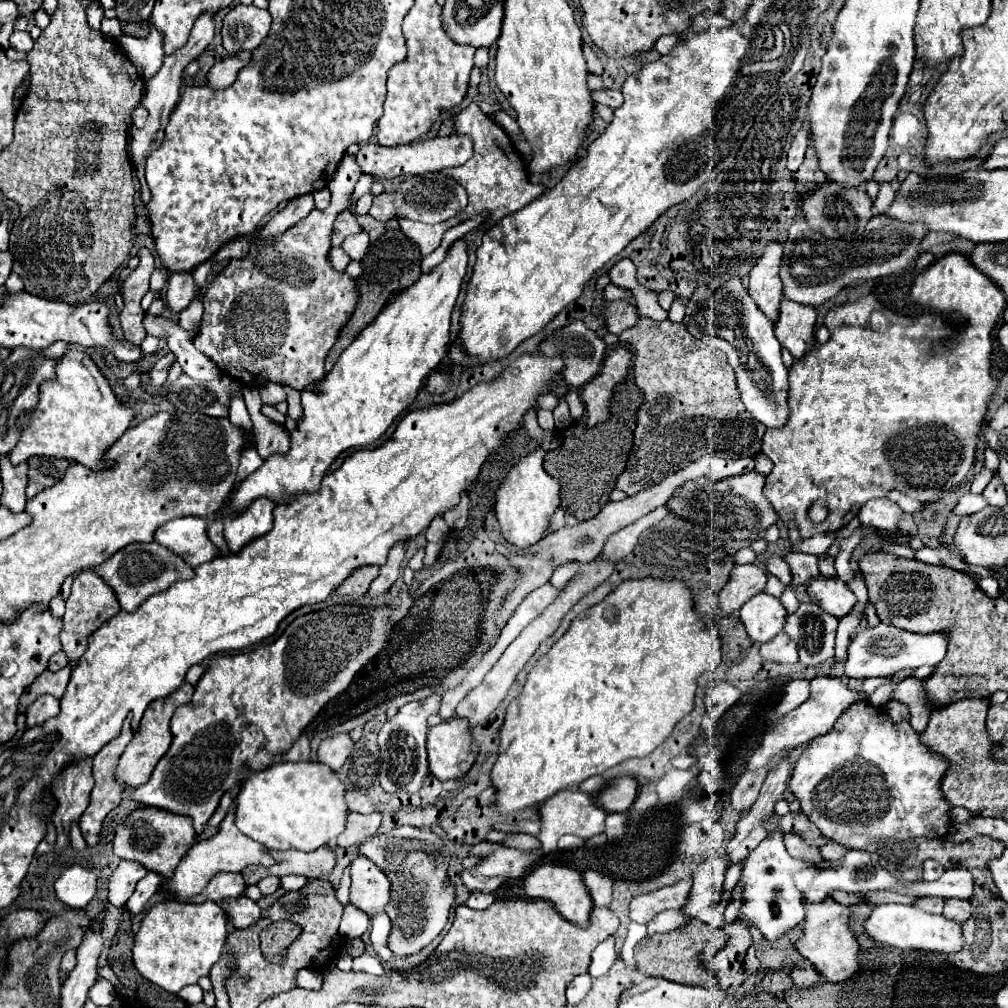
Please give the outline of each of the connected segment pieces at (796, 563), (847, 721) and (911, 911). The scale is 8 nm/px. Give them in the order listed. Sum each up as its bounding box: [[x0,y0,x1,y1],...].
[[784,551,820,585],[788,701,952,857],[864,903,964,953]]

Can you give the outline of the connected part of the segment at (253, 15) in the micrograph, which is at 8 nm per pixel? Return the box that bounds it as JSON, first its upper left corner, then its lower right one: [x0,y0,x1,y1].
[222,5,270,53]

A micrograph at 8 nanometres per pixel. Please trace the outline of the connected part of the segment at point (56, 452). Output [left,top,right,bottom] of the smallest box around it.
[6,347,134,469]

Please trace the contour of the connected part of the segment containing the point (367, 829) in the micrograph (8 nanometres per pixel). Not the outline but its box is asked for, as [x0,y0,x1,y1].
[338,811,382,847]

